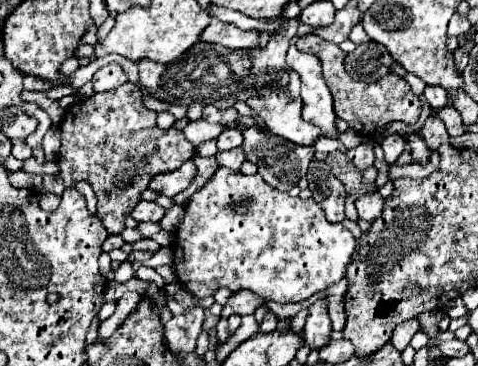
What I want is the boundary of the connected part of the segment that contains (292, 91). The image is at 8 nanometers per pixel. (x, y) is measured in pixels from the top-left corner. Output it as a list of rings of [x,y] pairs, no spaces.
[[[287,18],[285,26],[279,28],[279,32],[271,34],[271,40],[265,48],[251,52],[251,58],[255,62],[251,76],[257,80],[257,94],[261,94],[261,98],[253,96],[247,100],[247,104],[255,112],[259,112],[259,116],[265,120],[269,132],[273,132],[289,142],[295,142],[299,146],[313,146],[321,136],[325,136],[325,132],[301,118],[301,96],[299,96],[301,80],[299,80],[297,72],[291,70],[291,74],[289,74],[289,66],[285,62],[289,40],[297,34],[297,28],[299,28],[299,18]]]

